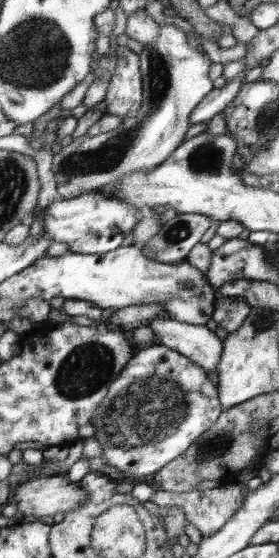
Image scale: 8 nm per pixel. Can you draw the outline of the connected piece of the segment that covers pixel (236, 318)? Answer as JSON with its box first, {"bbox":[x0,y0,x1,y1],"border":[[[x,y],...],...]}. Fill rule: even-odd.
{"bbox":[213,295,251,333],"border":[[[217,295],[216,308],[213,319],[217,327],[226,329],[228,333],[236,331],[250,315],[251,305],[243,300],[243,297]]]}

